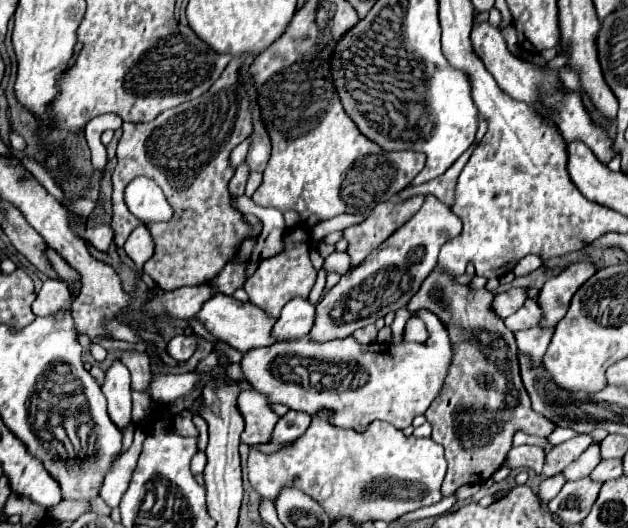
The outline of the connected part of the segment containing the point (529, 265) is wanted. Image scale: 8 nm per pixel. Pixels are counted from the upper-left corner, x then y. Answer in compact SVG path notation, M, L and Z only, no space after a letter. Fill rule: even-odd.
M526 255L524 259L520 259L518 261L518 265L514 267L514 275L516 277L522 277L522 275L528 275L528 273L532 273L532 271L536 271L536 269L540 269L540 265L542 265L544 261L538 257L538 255Z

